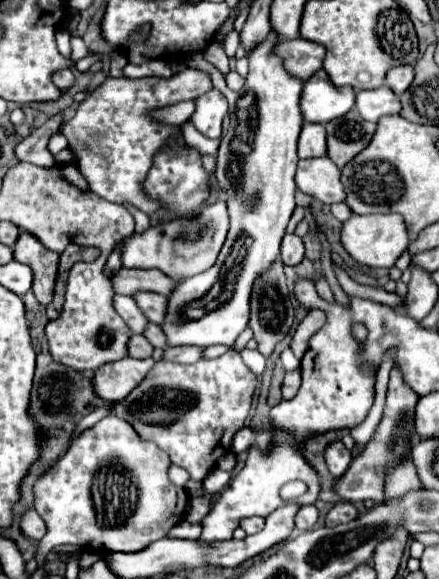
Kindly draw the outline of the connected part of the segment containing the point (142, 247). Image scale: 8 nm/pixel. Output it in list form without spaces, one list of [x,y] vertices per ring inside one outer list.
[[[220,197],[214,205],[206,205],[198,221],[166,221],[158,227],[150,227],[144,233],[132,233],[124,237],[116,247],[120,249],[122,267],[140,267],[140,269],[160,269],[176,283],[192,275],[206,271],[214,265],[222,243],[228,233],[228,211],[226,199]]]

